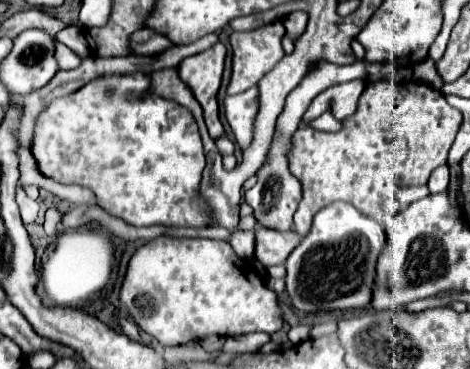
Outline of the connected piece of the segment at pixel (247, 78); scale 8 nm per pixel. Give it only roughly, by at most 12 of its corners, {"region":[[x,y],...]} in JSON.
{"region":[[275,21],[231,33],[229,95],[247,91],[283,59]]}

